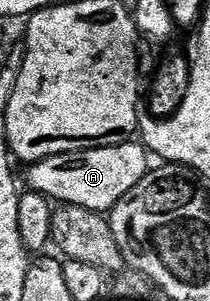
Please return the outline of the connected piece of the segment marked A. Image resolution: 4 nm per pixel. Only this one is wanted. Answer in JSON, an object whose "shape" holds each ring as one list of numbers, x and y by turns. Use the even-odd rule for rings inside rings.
{"shape":[[138,141,121,143,115,147,70,151,66,155,53,155,47,159,41,159,38,163,29,164,27,171,30,172,26,175,25,186,36,193,47,195,51,201,58,205,70,204,99,213,109,213,151,170,152,164,150,164,149,158,151,159,151,156,148,154,147,148]]}

